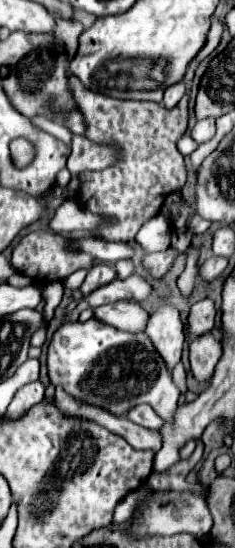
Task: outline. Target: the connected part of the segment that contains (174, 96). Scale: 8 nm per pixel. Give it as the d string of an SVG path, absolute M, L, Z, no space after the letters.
M176 83L170 89L166 89L166 93L164 93L164 105L168 109L172 109L184 95L186 95L186 85L184 83Z

